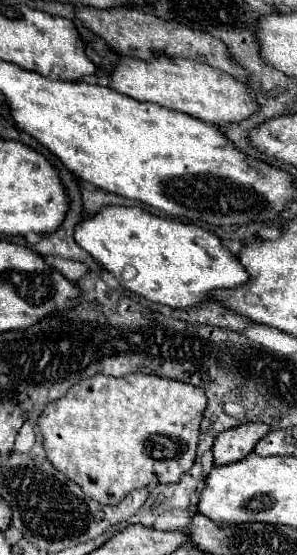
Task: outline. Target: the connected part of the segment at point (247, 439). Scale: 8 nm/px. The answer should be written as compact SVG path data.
M246 423L236 429L222 431L216 437L214 447L212 447L214 465L228 465L228 463L242 461L244 457L248 457L254 451L256 443L268 431L270 431L270 427L264 423Z

